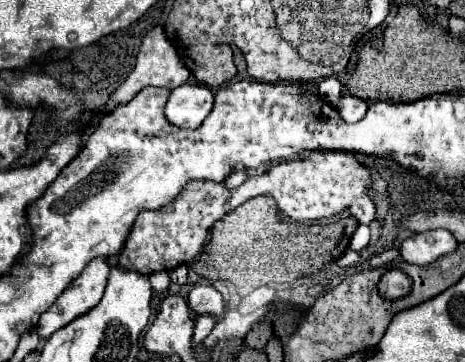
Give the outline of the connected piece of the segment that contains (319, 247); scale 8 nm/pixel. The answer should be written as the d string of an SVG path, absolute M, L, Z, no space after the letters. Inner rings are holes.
M257 196L215 222L199 260L187 264L187 268L209 282L229 280L245 296L259 286L295 282L301 276L317 274L325 264L339 260L349 248L357 224L353 216L325 224L281 222L275 200Z

